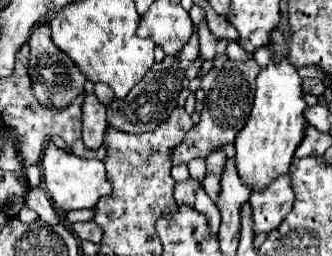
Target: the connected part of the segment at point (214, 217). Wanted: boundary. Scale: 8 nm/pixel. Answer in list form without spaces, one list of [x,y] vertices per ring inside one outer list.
[[[203,187],[199,188],[196,193],[195,209],[200,213],[206,215],[209,222],[209,229],[212,236],[217,238],[219,227],[221,224],[220,211],[216,204],[205,193]]]

